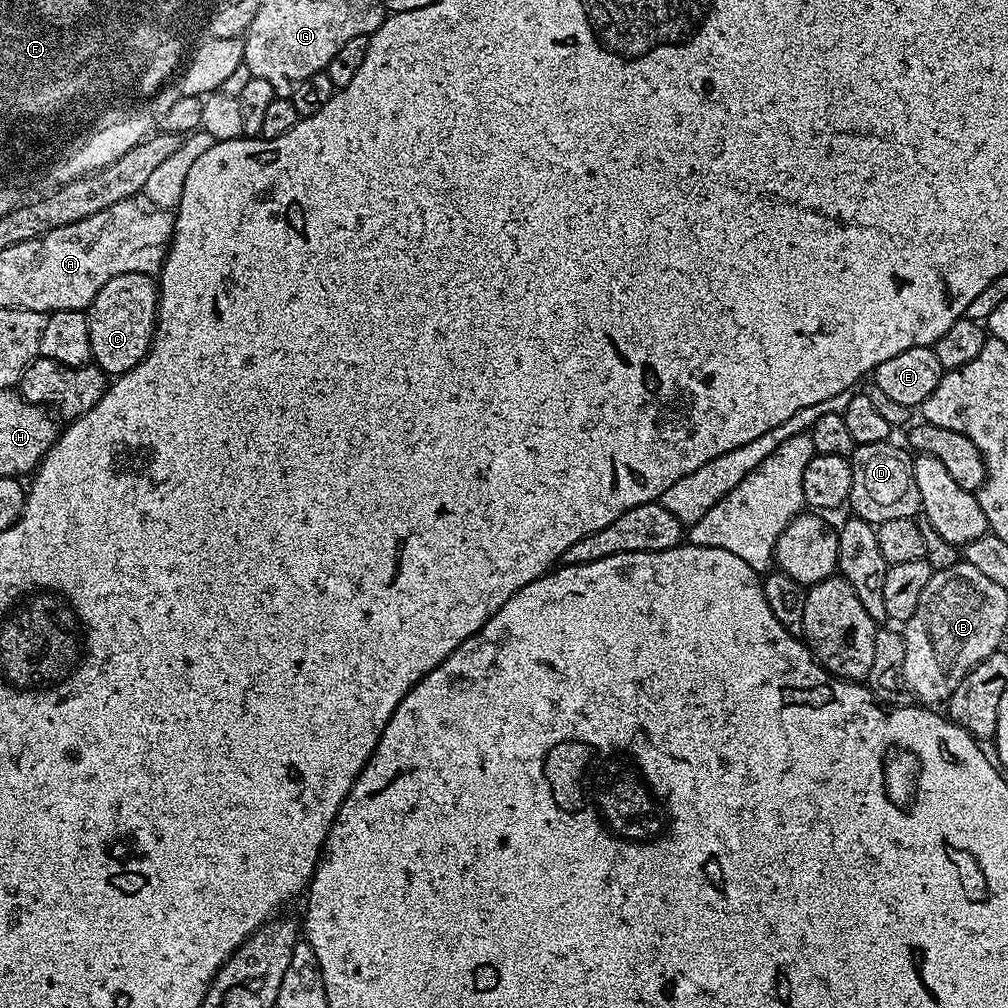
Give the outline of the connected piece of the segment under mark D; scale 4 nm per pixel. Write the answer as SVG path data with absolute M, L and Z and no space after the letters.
M892 442L882 444L858 444L853 447L850 457L852 465L852 489L848 495L850 505L857 517L868 521L873 526L882 522L890 522L894 518L913 519L921 511L920 495L918 494L918 482L912 473L912 460L904 457L900 448L895 448Z

